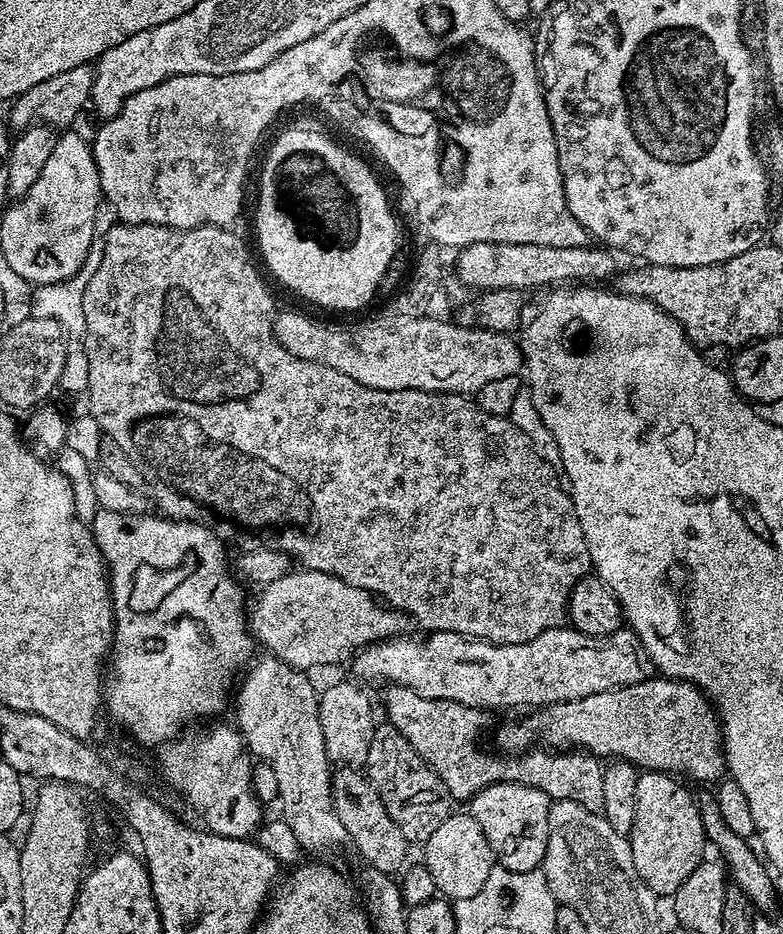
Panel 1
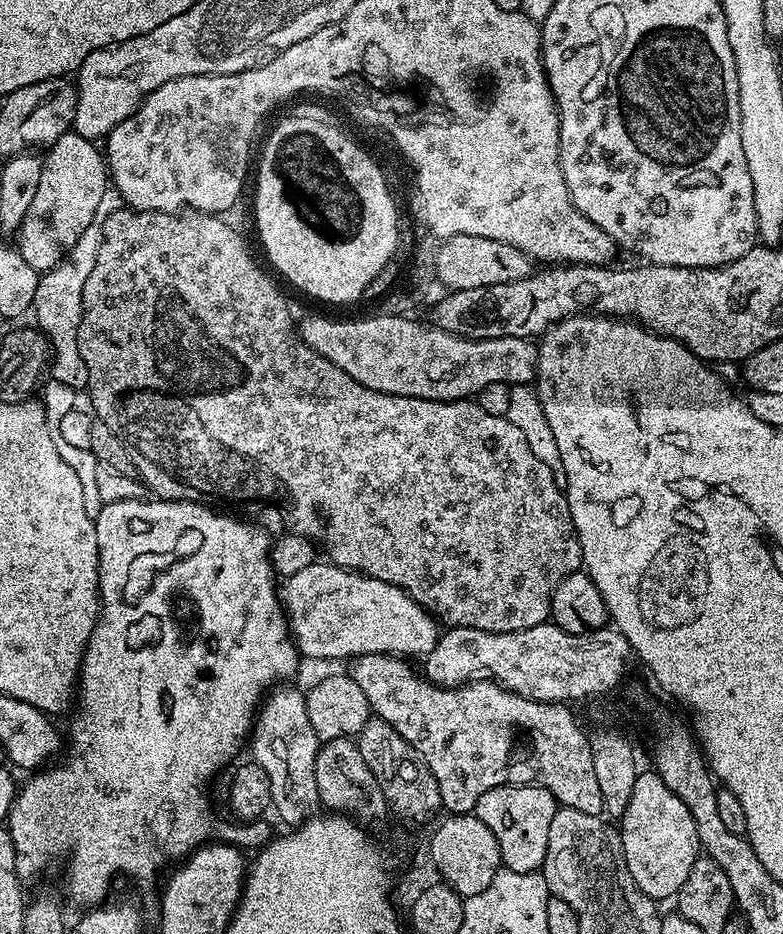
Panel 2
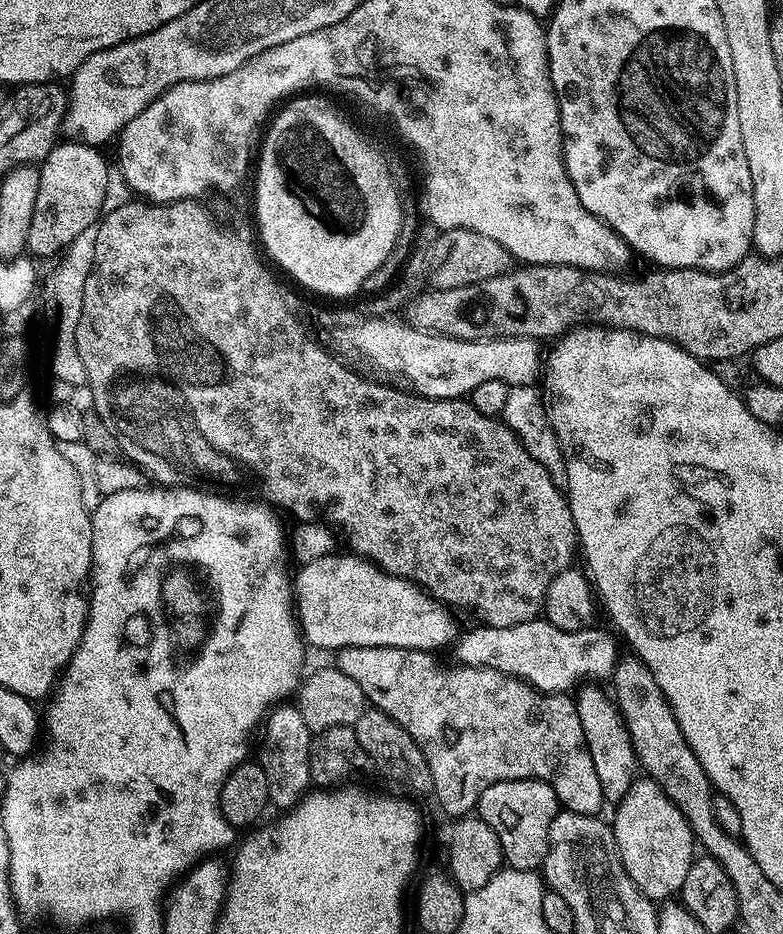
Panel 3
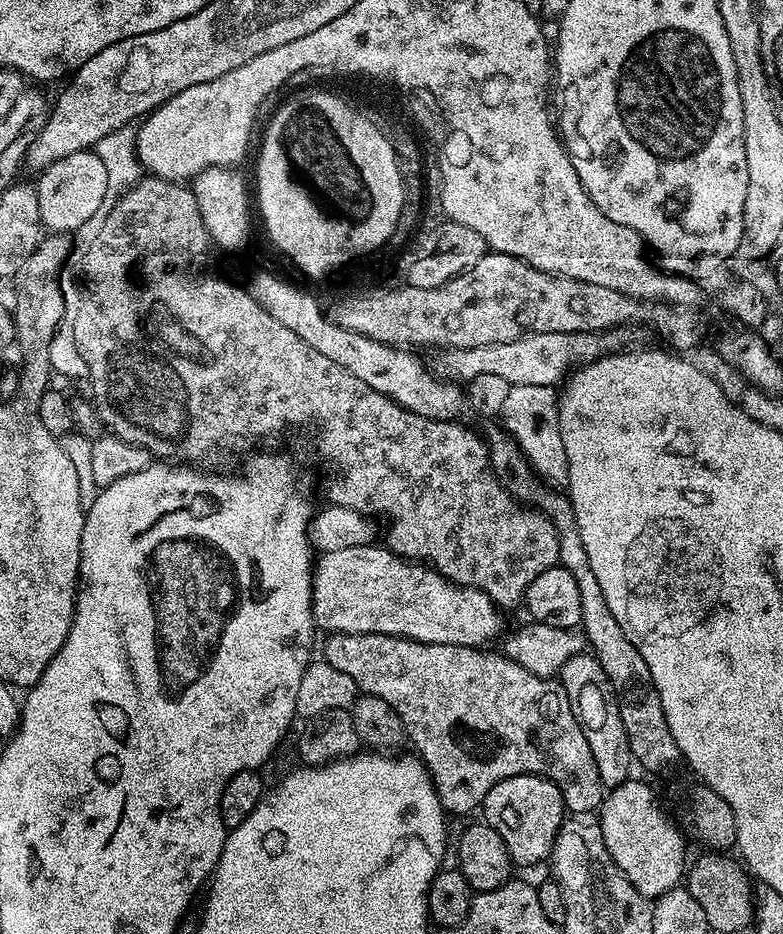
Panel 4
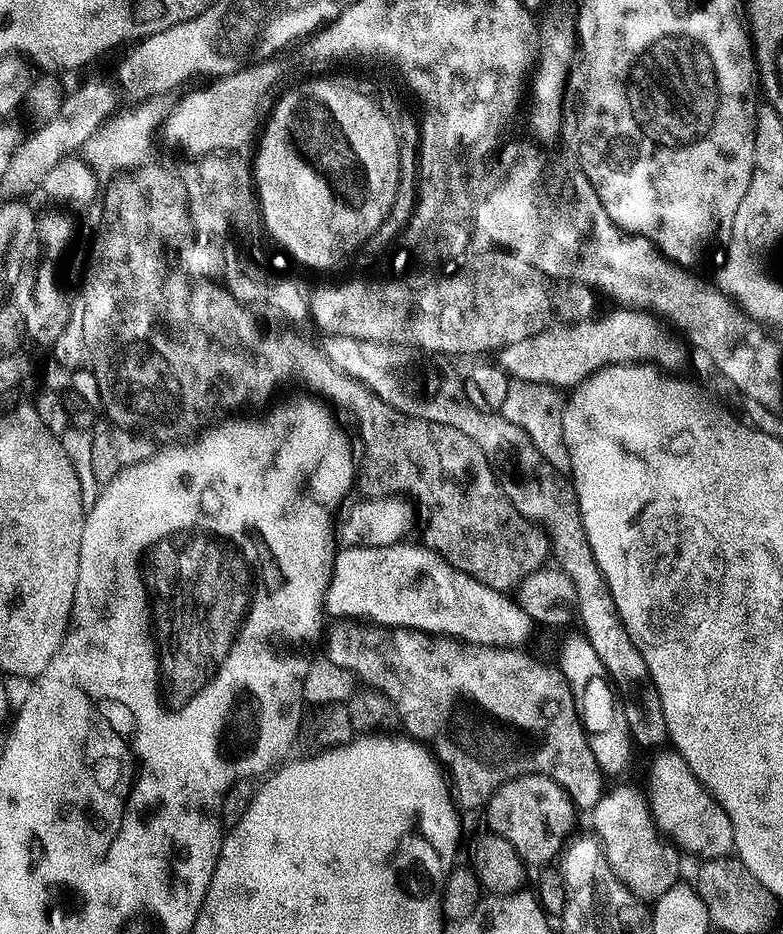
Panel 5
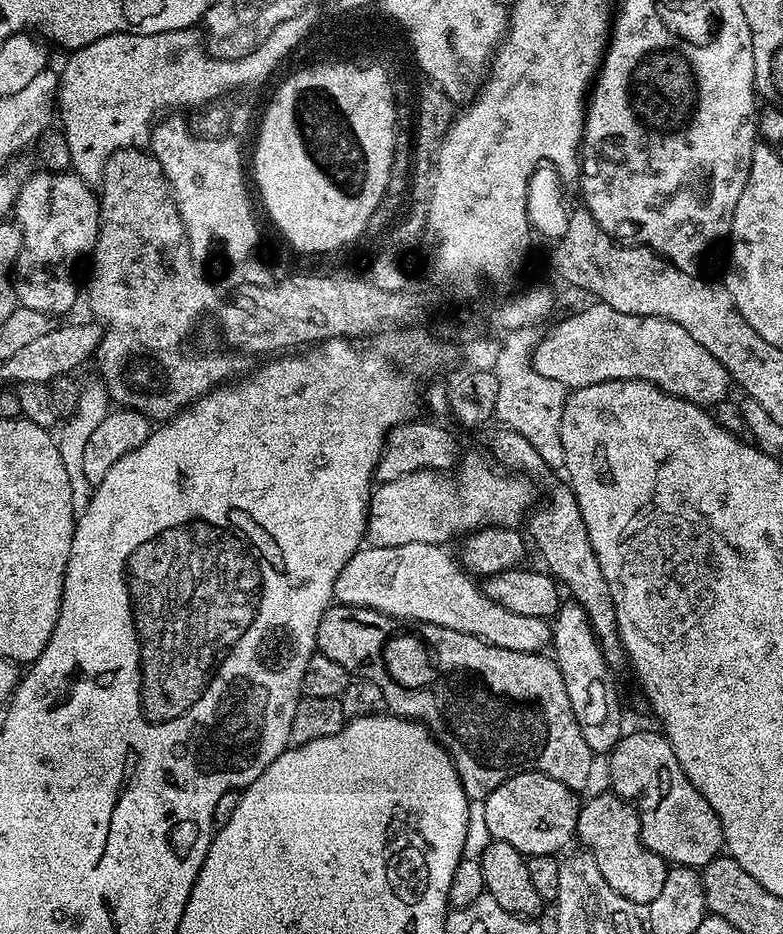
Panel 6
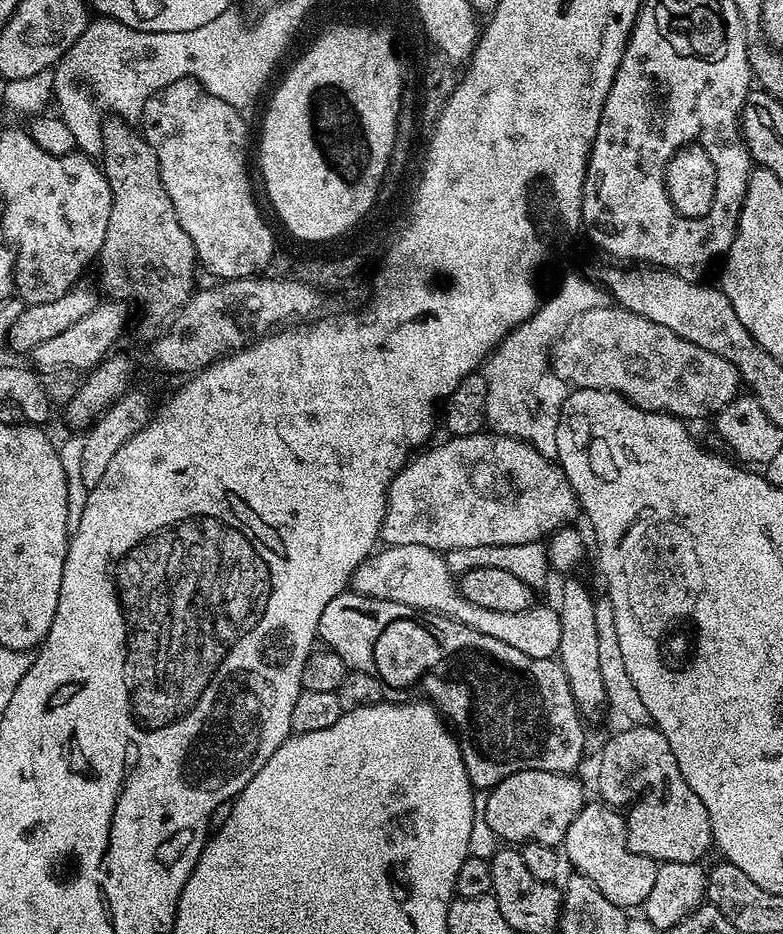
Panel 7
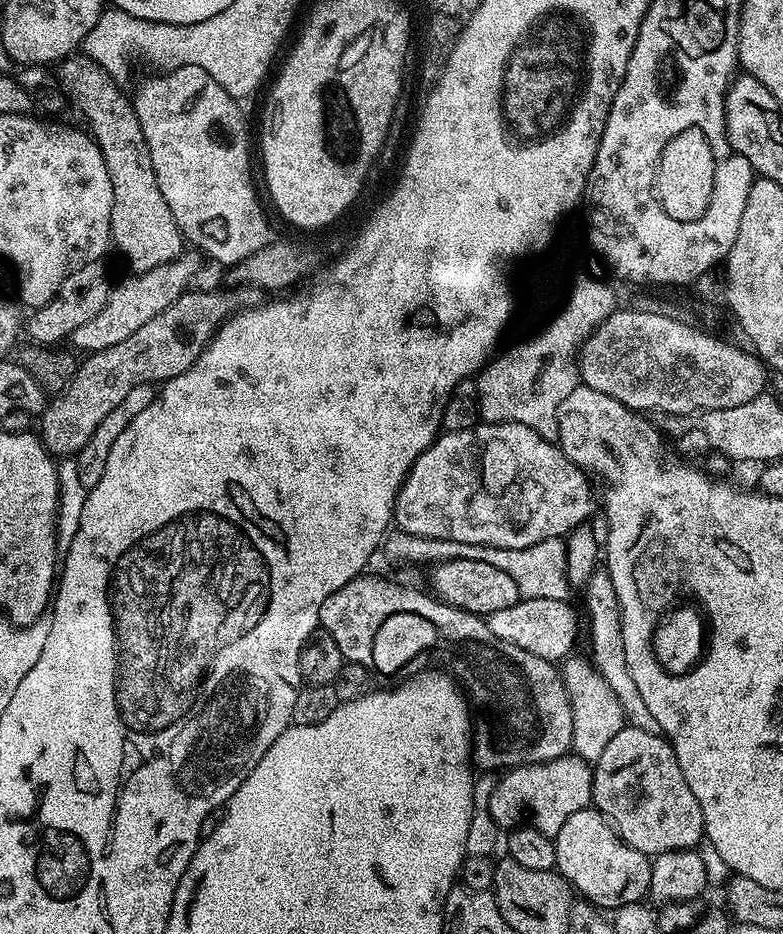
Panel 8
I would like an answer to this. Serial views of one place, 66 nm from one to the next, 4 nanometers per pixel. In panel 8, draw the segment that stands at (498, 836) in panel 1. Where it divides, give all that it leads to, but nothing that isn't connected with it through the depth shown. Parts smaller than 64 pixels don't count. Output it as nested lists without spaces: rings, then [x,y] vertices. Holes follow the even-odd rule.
[[[575,754],[559,756],[545,764],[524,764],[520,768],[509,768],[497,779],[496,789],[490,798],[489,812],[501,829],[508,830],[519,825],[523,816],[529,816],[531,827],[542,834],[555,837],[558,830],[566,823],[570,814],[578,814],[578,810],[592,804],[592,768],[588,761]]]

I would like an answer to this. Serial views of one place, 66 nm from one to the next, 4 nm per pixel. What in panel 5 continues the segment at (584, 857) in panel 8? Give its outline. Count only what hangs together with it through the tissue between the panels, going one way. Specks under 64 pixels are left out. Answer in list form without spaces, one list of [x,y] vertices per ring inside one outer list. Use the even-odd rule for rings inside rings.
[[[609,787],[600,797],[600,801],[591,808],[590,816],[592,816],[593,828],[591,831],[599,840],[602,850],[606,854],[606,862],[610,862],[610,870],[614,870],[614,874],[639,900],[654,902],[662,894],[666,894],[666,890],[670,890],[670,886],[674,886],[681,879],[681,853],[656,831],[656,823],[652,820],[652,811],[649,810],[645,793],[641,789],[639,792],[636,788]]]

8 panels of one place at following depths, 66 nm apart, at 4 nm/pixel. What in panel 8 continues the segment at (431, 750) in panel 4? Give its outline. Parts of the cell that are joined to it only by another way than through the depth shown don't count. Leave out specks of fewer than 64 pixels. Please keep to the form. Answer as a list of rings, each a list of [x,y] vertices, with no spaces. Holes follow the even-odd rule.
[[[368,575],[355,576],[322,602],[319,627],[338,642],[338,650],[342,650],[347,663],[366,666],[373,677],[388,680],[384,682],[399,681],[413,670],[424,670],[432,665],[450,670],[469,705],[480,711],[480,720],[478,716],[472,730],[471,763],[481,773],[500,774],[509,768],[545,764],[569,755],[572,748],[571,702],[553,661],[538,658],[522,650],[522,646],[510,646],[510,642],[502,642],[502,638],[494,638],[487,619],[450,606],[431,595],[428,597],[422,592],[390,584],[380,576]]]

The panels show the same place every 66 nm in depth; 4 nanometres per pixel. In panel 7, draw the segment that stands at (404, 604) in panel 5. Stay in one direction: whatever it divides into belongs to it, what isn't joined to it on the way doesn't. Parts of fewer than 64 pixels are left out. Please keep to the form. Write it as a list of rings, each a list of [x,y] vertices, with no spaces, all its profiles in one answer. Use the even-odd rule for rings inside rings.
[[[394,545],[383,550],[385,552],[377,551],[358,566],[350,581],[351,591],[449,616],[466,626],[474,626],[474,630],[482,634],[490,634],[490,638],[498,638],[498,642],[506,642],[506,646],[514,646],[514,650],[522,650],[522,654],[530,654],[530,658],[550,660],[559,653],[560,613],[555,607],[533,606],[514,614],[506,614],[506,610],[486,610],[474,606],[474,602],[460,593],[460,585],[439,551],[420,545]]]

